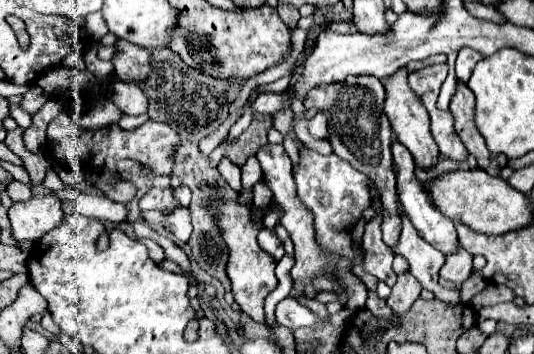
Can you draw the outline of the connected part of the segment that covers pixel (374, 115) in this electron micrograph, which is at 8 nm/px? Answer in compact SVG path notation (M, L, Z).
M348 76L346 82L340 84L324 84L316 86L308 92L304 106L318 108L320 112L328 114L328 130L330 130L330 144L332 146L352 146L352 166L366 174L380 186L382 204L384 204L384 222L382 234L388 246L394 246L400 238L400 212L396 204L396 178L392 172L392 128L390 120L382 112L386 92L384 84L372 76Z

